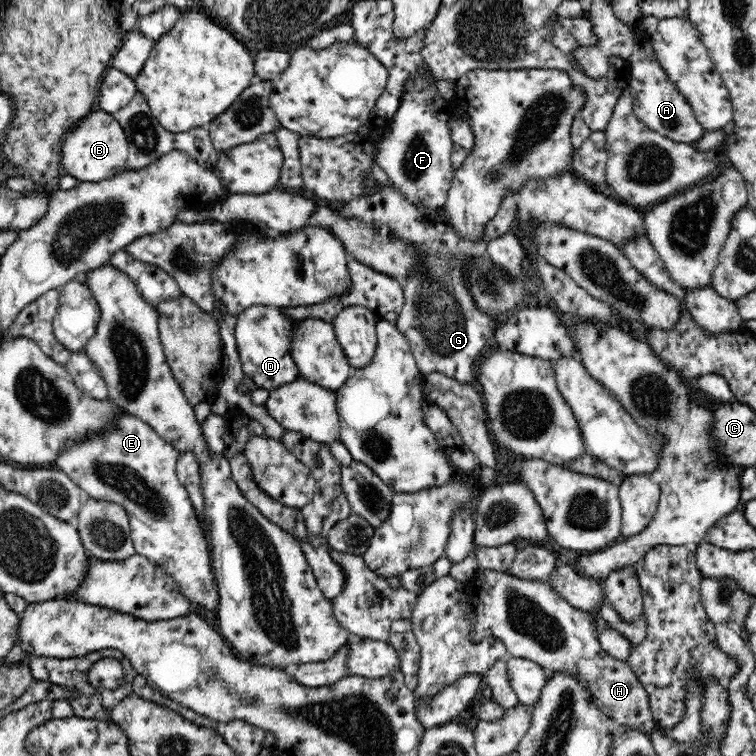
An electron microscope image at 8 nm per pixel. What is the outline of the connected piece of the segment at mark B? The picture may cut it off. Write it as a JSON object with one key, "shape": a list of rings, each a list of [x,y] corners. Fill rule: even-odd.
{"shape":[[[95,108],[92,114],[88,114],[65,136],[66,138],[62,138],[64,146],[61,148],[62,173],[74,176],[78,181],[100,182],[127,169],[128,141],[120,123],[114,119],[112,113]]]}

